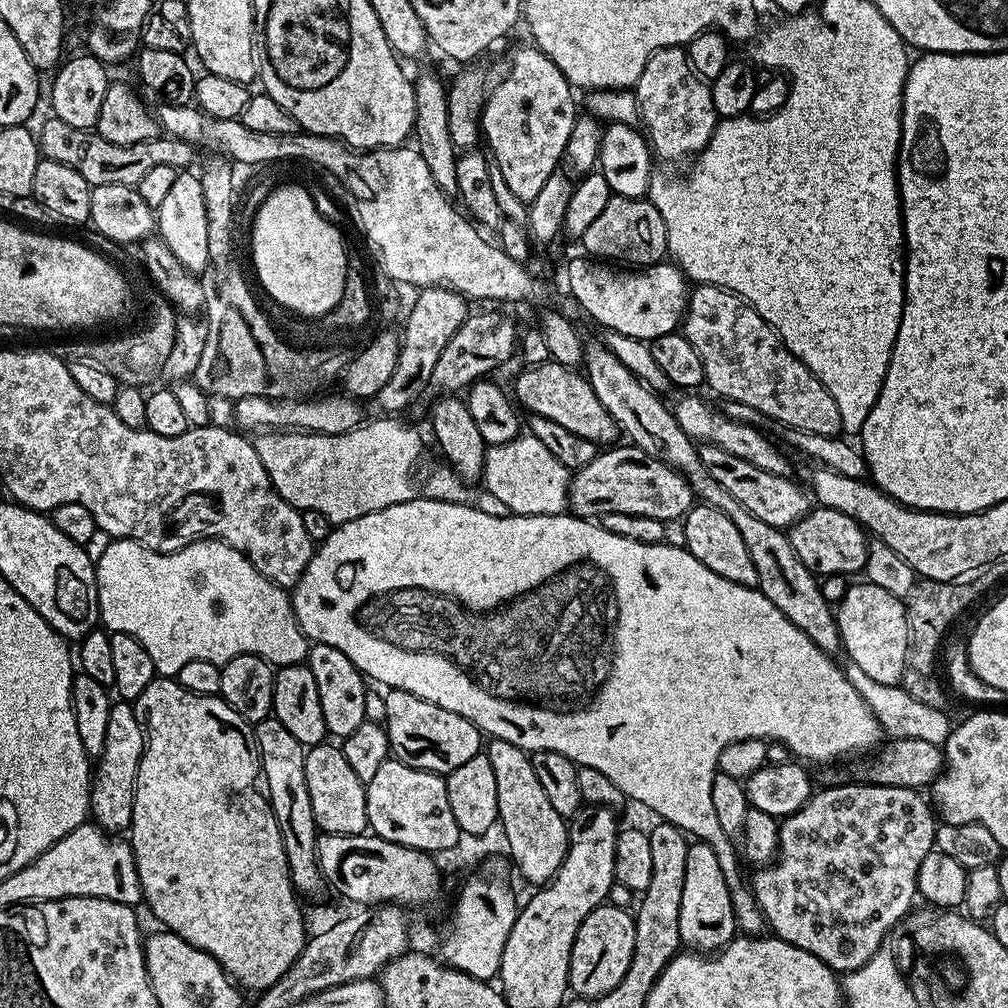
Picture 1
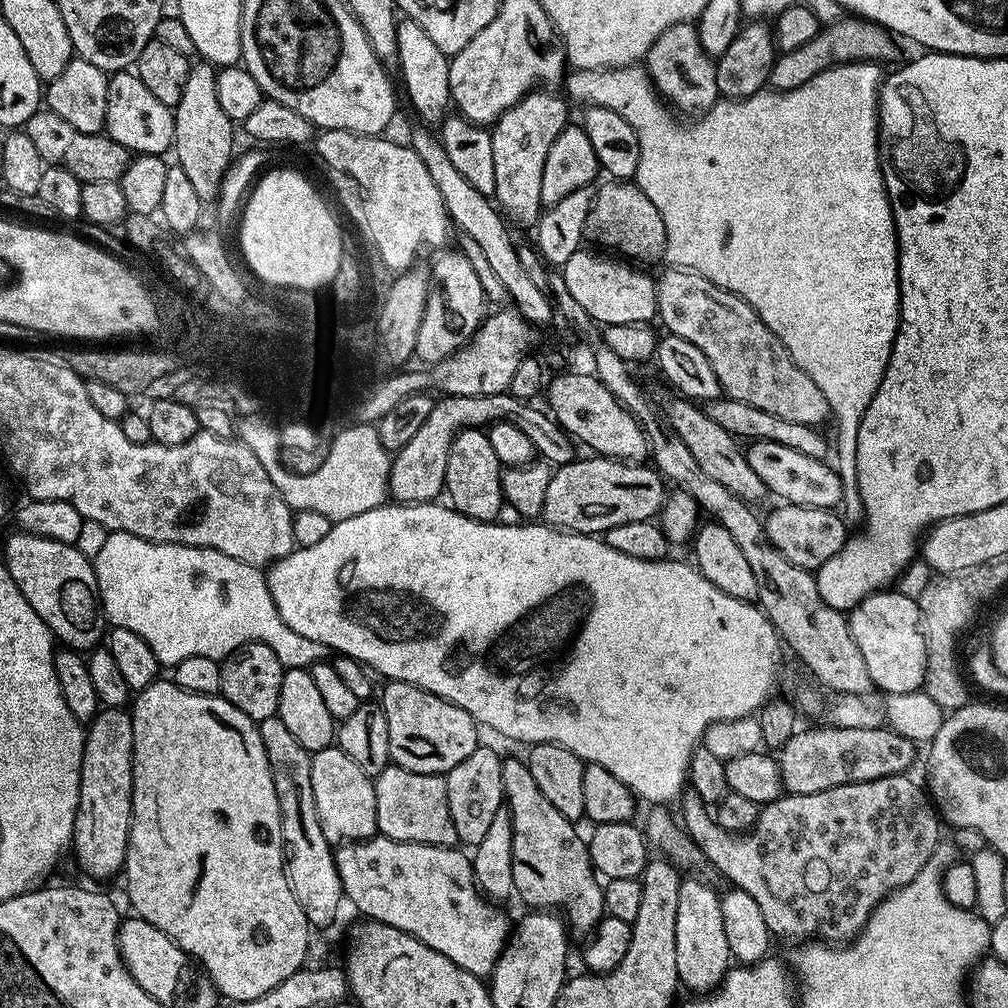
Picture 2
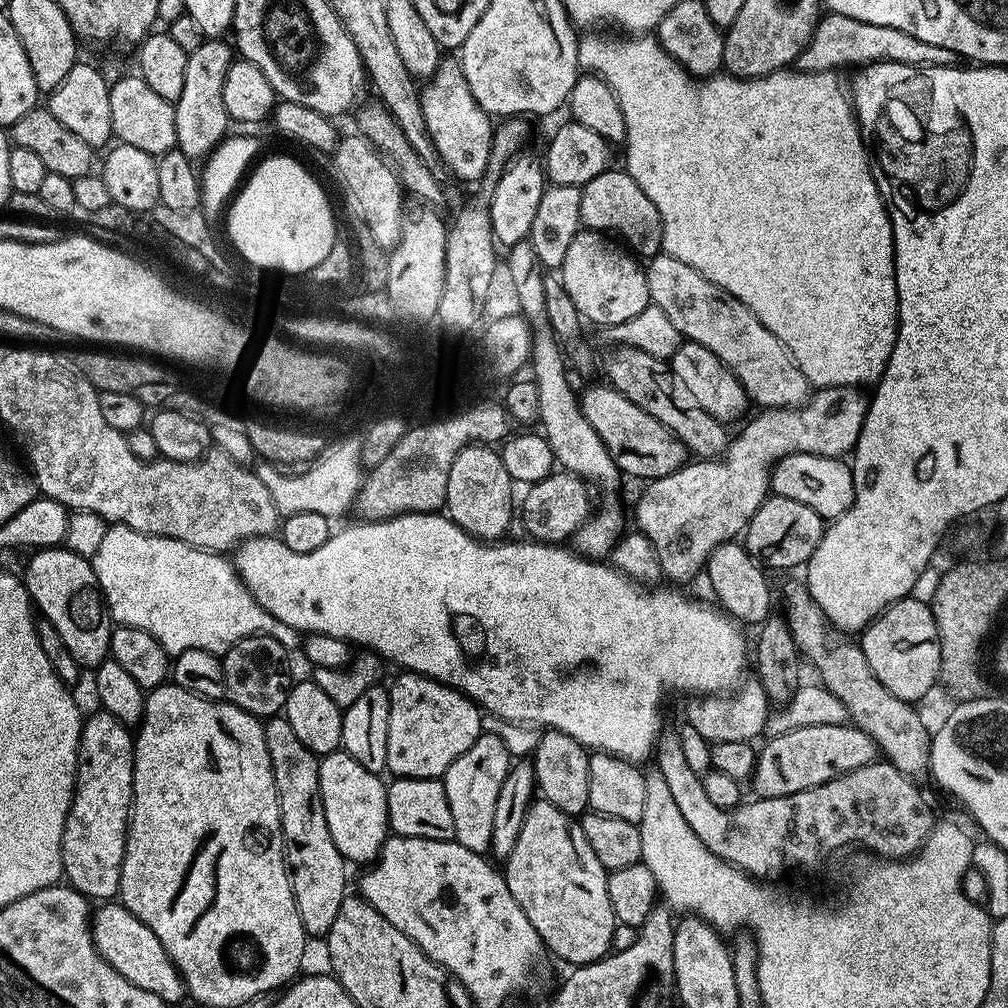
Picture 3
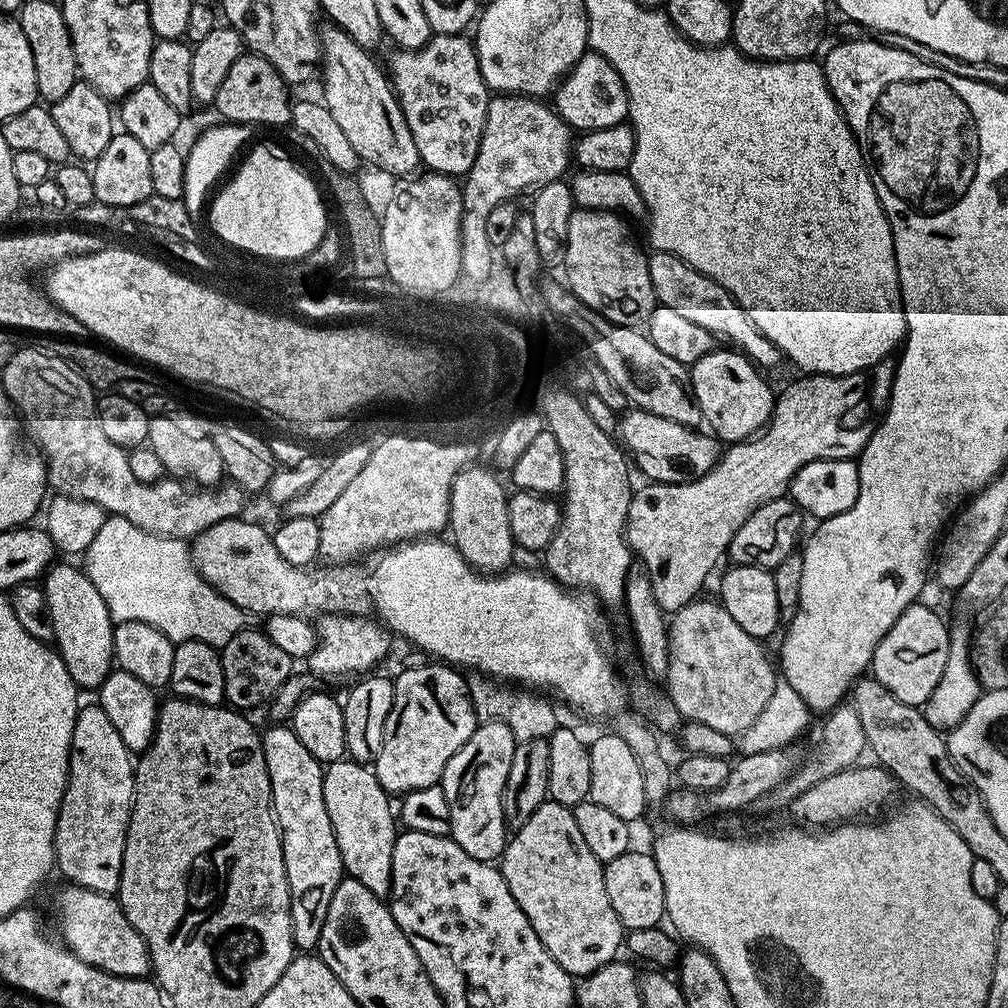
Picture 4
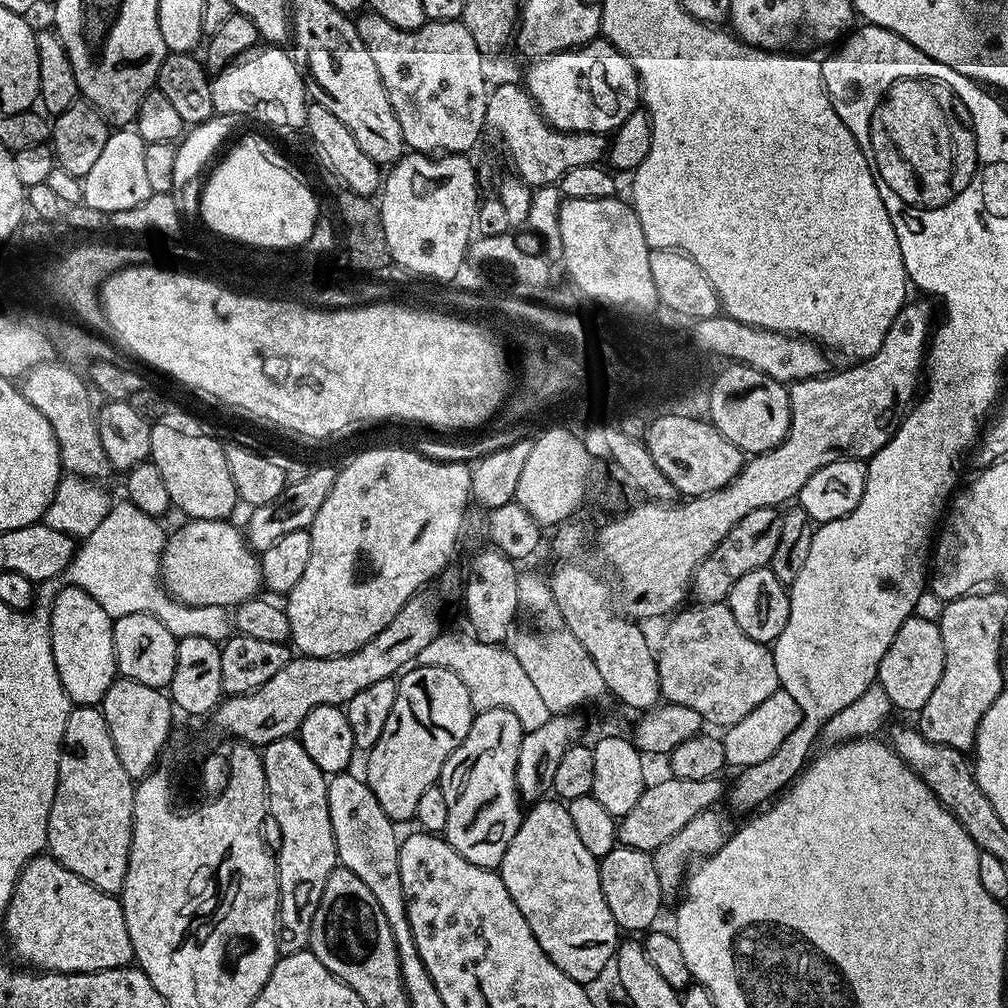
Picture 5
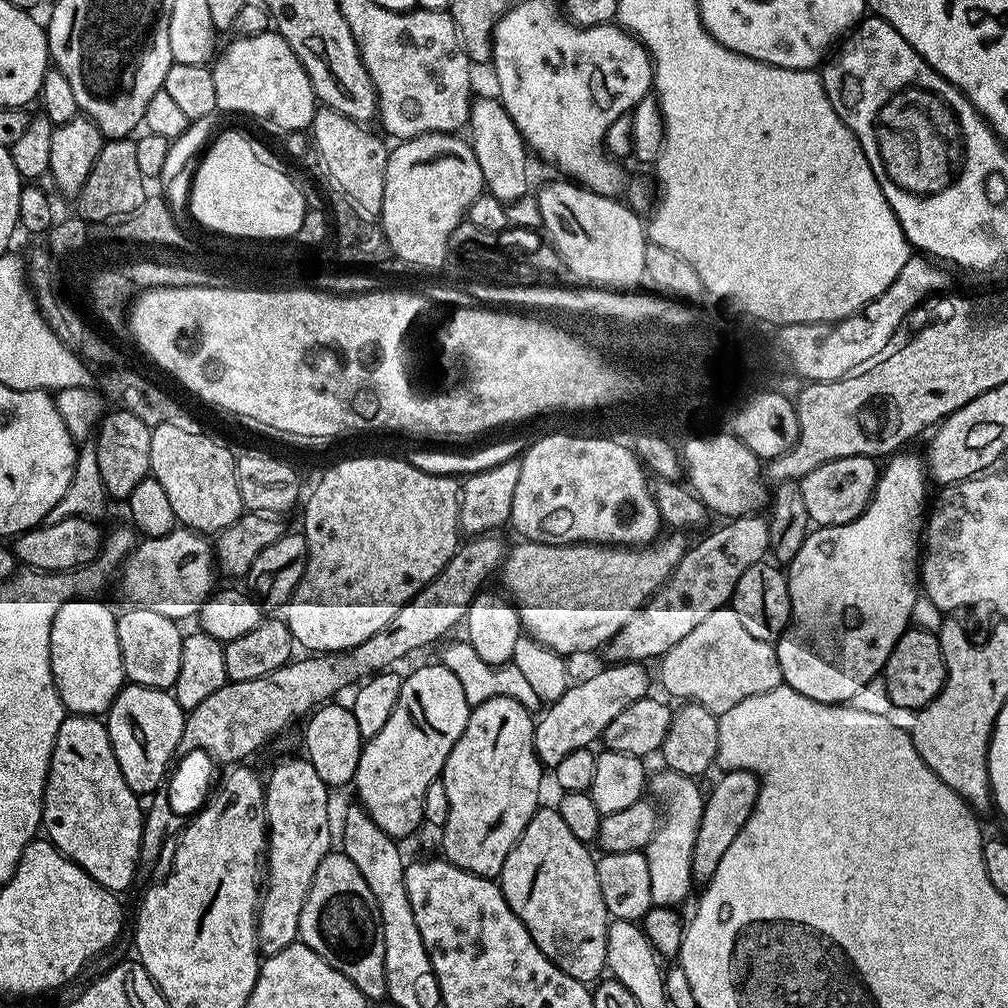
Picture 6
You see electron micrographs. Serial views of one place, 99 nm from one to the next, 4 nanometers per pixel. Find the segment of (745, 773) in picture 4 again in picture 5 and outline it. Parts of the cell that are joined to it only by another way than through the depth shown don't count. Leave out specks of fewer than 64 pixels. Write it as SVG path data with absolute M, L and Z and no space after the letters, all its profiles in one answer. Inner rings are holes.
M669 775L667 779L657 784L649 783L642 798L638 798L638 803L630 809L630 814L619 817L618 840L623 847L655 854L662 842L670 842L690 818L702 814L707 808L716 808L719 800L723 801L726 796L726 784L714 776L691 780Z

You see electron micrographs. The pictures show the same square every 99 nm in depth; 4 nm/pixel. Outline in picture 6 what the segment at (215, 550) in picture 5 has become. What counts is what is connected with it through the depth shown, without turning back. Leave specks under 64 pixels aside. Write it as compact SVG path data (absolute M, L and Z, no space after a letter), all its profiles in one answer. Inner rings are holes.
M183 526L162 538L141 539L118 572L120 592L129 605L155 610L177 622L199 613L214 591L215 575L214 548L209 537Z

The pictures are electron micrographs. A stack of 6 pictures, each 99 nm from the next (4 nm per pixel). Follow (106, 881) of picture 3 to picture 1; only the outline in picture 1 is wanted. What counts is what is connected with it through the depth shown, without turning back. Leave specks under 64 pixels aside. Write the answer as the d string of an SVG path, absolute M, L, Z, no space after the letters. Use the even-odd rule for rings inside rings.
M128 702L113 703L110 710L110 722L106 725L106 746L98 758L94 775L90 780L90 816L99 824L105 832L120 834L132 827L132 815L134 814L134 794L136 793L136 779L138 778L138 766L144 753L144 726L137 709Z

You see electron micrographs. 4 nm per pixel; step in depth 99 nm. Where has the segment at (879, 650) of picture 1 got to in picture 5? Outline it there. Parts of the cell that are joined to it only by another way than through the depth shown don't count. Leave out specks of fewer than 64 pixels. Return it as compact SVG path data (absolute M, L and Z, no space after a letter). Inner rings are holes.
M913 614L902 622L898 634L894 634L894 642L890 642L890 650L886 650L880 663L878 683L886 698L890 698L893 709L919 714L930 694L934 694L934 686L938 686L943 669L944 651L939 623Z

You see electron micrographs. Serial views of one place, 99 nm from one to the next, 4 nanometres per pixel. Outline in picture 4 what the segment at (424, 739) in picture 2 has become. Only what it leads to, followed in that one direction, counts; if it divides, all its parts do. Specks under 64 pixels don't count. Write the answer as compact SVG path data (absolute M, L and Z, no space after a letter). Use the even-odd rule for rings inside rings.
M428 662L418 669L406 669L394 680L394 702L390 718L386 718L386 734L382 750L374 761L374 771L378 782L389 794L403 794L422 790L426 786L440 783L446 770L446 762L462 750L462 746L474 734L477 726L471 695L468 693L468 680L455 667L444 662Z

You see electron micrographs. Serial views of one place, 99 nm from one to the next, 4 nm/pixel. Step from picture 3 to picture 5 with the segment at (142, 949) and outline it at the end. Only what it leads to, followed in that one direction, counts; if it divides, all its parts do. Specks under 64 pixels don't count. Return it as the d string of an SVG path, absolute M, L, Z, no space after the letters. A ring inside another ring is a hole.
M50 854L36 856L20 871L2 924L8 944L17 956L15 959L32 970L108 972L111 968L129 967L134 960L124 908L119 899L113 893L98 890L90 882L78 878L78 874L66 870L66 866L59 864Z

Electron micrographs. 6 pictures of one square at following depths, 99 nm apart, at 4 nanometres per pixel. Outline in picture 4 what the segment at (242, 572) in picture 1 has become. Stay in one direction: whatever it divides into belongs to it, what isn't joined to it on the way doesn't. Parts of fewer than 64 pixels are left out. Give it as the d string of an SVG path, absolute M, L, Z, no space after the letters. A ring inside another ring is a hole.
M109 515L102 526L102 530L98 531L98 536L94 538L92 544L88 547L82 558L82 567L95 586L95 589L102 595L103 601L106 602L108 613L110 614L113 623L122 621L138 621L146 622L150 626L154 626L158 630L162 630L162 634L169 636L173 642L182 640L201 640L213 646L223 646L226 642L230 642L230 638L234 638L234 634L238 634L245 627L246 613L239 608L234 602L226 599L222 593L211 588L200 576L200 569L197 568L195 560L189 545L183 540L176 540L172 536L155 536L146 530L142 530L138 526L134 526L134 522L130 522L121 516Z

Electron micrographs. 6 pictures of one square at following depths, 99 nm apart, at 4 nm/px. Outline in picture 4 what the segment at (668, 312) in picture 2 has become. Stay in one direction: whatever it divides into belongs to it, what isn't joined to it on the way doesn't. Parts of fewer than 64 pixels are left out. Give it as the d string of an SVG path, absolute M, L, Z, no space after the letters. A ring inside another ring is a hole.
M653 251L648 256L648 269L654 294L661 305L682 314L687 321L702 326L717 341L734 346L735 351L744 353L760 370L772 368L782 360L782 354L774 346L774 342L770 342L770 338L766 338L762 330L754 326L745 308L721 284L714 282L697 268L692 268L681 256Z

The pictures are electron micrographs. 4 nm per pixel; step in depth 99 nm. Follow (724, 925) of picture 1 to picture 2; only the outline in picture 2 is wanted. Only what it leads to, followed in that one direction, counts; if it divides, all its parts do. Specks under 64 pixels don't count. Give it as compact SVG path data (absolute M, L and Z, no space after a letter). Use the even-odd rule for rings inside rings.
M681 879L678 926L674 926L674 934L680 982L685 989L688 987L690 991L696 992L692 994L708 994L719 988L728 975L730 961L733 959L726 942L720 901L721 893L715 892L706 881Z

